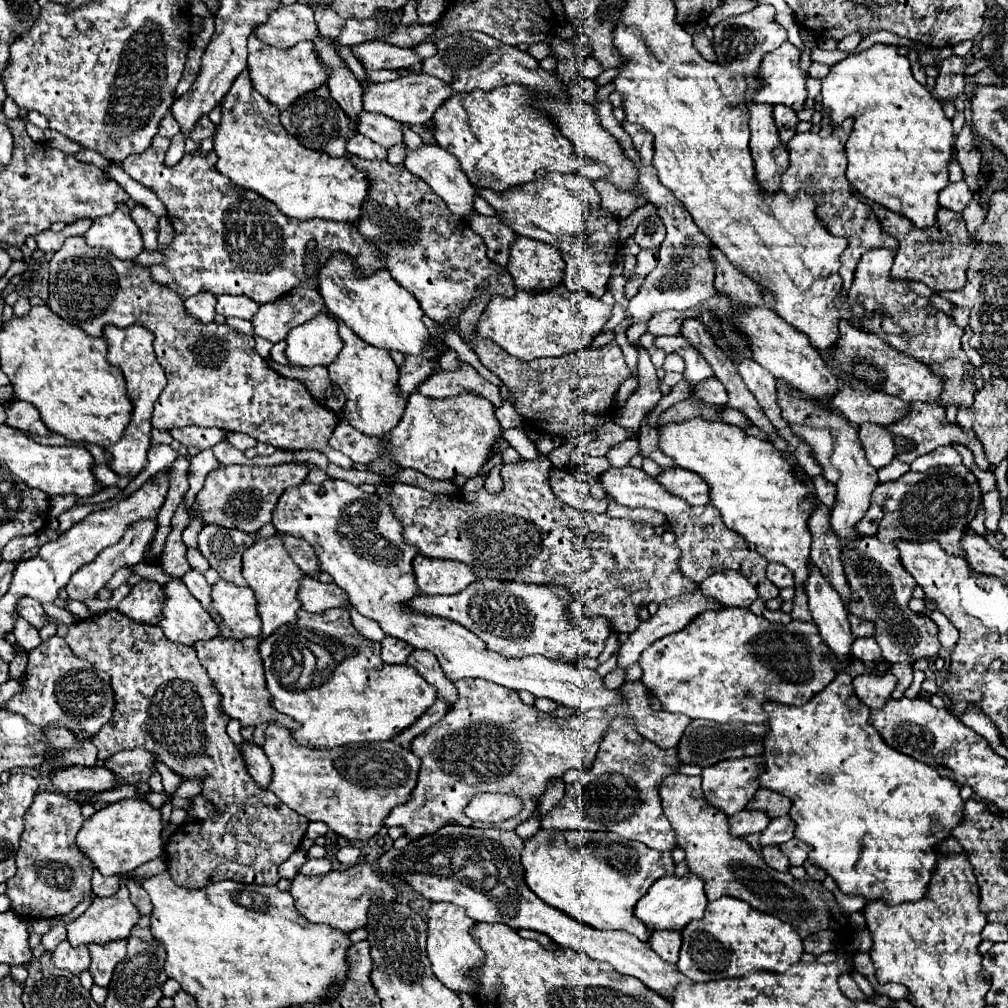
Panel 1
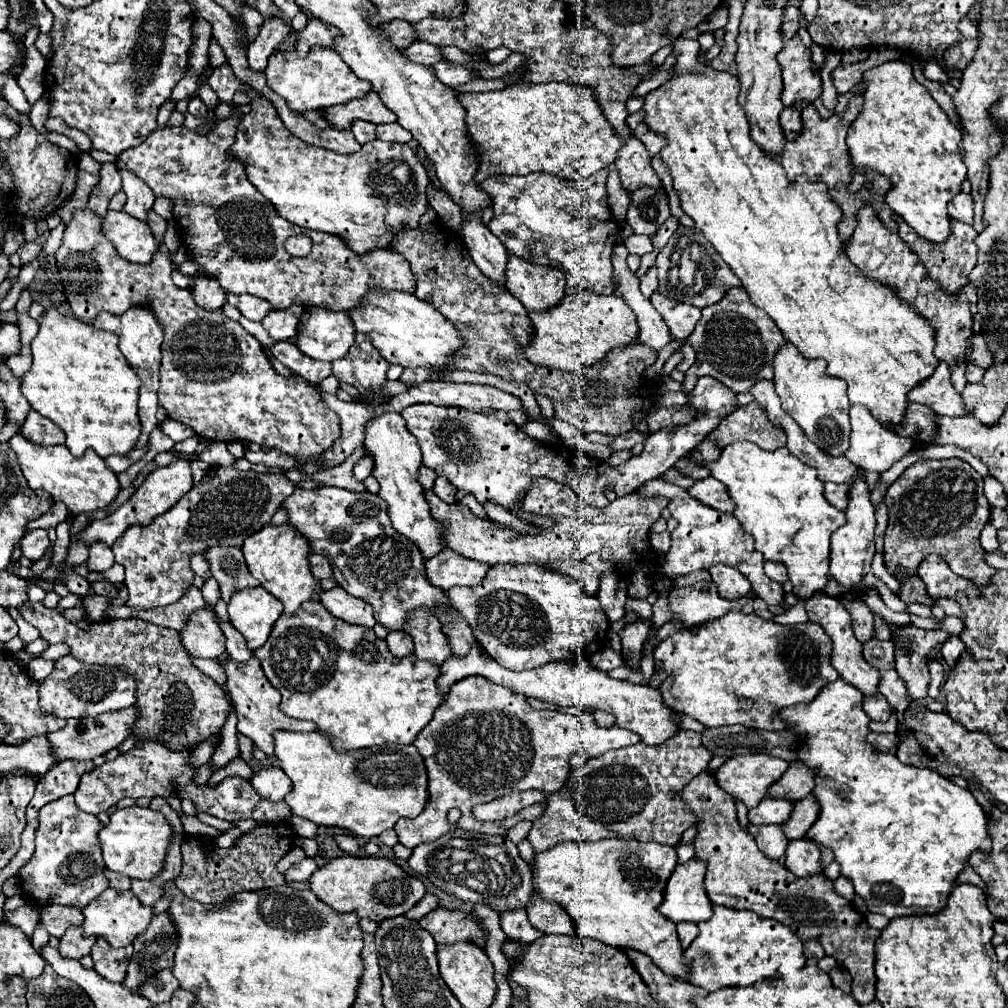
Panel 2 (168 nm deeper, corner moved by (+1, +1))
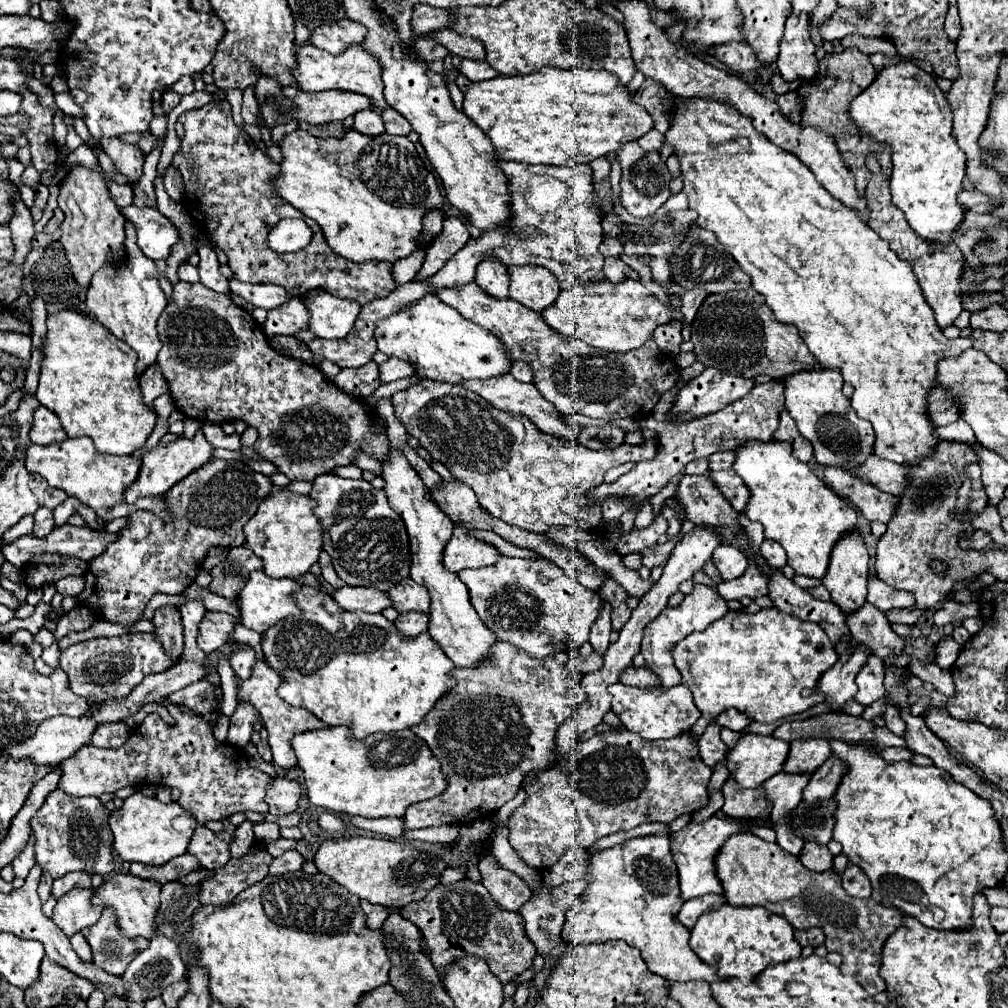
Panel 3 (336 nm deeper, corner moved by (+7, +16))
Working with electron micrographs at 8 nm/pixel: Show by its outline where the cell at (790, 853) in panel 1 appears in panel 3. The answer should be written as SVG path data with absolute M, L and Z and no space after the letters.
M805 842L799 860L805 868L815 872L825 872L833 868L833 854L827 850L827 846L821 846L817 842Z

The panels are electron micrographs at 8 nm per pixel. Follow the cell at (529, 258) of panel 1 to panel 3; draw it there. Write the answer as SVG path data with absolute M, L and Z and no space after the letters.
M511 266L509 296L533 312L543 312L559 296L557 278L543 266Z

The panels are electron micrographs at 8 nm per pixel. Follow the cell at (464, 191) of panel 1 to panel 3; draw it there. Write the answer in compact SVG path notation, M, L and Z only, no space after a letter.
M483 260L477 266L477 276L475 276L477 286L483 288L485 294L493 298L509 298L509 274L507 268L501 266L497 260Z

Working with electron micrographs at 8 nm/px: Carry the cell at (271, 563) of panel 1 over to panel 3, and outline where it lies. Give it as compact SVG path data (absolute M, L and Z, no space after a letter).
M273 488L273 492L259 504L255 516L245 524L247 546L265 562L263 570L271 578L297 580L319 560L323 550L323 532L313 508L313 498L295 494L287 488Z

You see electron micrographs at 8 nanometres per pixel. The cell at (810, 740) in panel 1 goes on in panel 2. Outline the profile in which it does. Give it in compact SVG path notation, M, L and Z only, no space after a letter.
M841 677L823 687L811 703L789 707L781 715L787 731L797 737L797 761L815 769L815 787L811 793L819 803L819 819L811 825L807 837L833 851L835 861L841 865L841 875L853 881L855 893L863 897L871 913L895 919L941 911L971 851L987 851L991 847L985 811L977 805L973 793L931 769L907 767L895 755L875 751L867 743L871 719L863 711L863 693Z

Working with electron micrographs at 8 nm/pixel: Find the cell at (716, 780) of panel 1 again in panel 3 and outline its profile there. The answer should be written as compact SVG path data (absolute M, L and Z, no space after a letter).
M745 734L729 752L727 768L743 788L755 788L783 770L789 744L775 736Z

